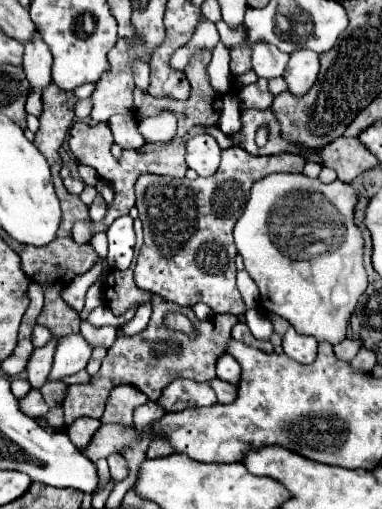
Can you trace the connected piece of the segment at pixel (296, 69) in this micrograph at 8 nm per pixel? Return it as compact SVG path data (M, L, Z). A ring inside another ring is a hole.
M295 50L291 54L283 78L289 86L289 92L293 92L295 96L303 96L317 80L317 72L319 72L319 54L315 54L313 50Z

